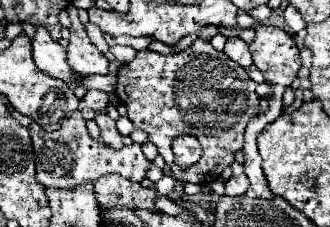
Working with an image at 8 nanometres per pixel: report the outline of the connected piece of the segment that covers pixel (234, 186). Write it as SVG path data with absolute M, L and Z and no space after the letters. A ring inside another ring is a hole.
M232 163L232 177L226 181L226 195L236 197L236 195L244 195L244 191L248 191L248 177L244 175L244 167L242 163Z

